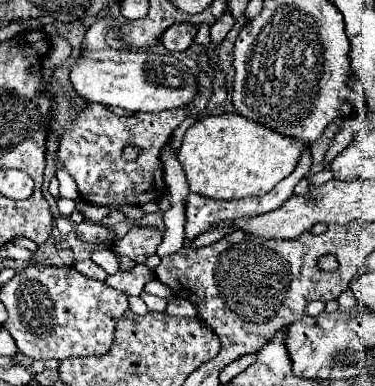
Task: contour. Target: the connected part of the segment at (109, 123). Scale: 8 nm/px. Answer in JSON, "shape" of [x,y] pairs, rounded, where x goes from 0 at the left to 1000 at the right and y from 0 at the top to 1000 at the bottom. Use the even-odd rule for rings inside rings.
{"shape":[[[237,267],[211,303],[189,319],[189,329],[168,345],[163,386],[157,386],[157,417],[168,438],[200,464],[216,516],[253,531],[381,531],[392,521],[419,521],[445,500],[440,469],[435,469],[435,422],[424,412],[424,391],[451,370],[451,355],[461,334],[499,303],[504,282],[483,288],[429,288],[429,293],[360,293],[349,303],[317,303],[296,293],[280,272]],[[333,376],[365,376],[376,386],[376,402],[365,417],[344,422],[328,417],[323,396]]]}

